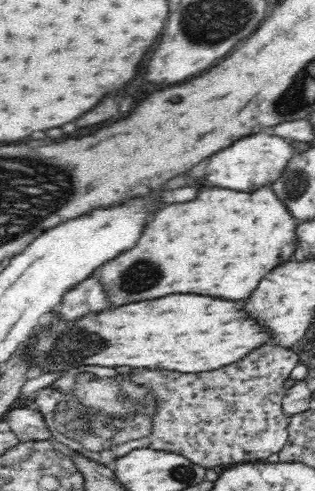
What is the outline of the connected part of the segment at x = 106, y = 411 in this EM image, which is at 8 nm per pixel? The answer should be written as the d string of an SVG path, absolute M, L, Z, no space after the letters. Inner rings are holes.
M272 341L240 363L199 374L142 367L124 377L114 368L88 365L68 369L66 375L37 392L34 403L60 443L107 466L140 448L177 453L202 467L235 465L268 458L284 447L289 434L289 417L282 409L284 382L299 362L296 352Z

